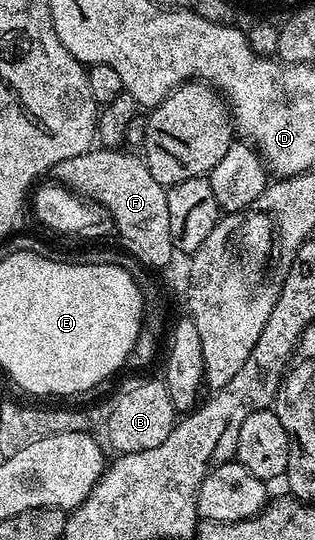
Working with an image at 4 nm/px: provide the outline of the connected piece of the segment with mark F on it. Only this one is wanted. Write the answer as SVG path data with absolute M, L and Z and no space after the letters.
M91 147L85 153L72 155L72 159L63 159L56 163L52 177L57 184L71 189L78 197L87 202L101 205L110 212L113 228L116 233L126 240L125 248L139 263L150 271L162 269L173 257L176 250L172 243L172 227L168 223L168 192L167 186L156 183L152 179L152 171L148 171L145 160L141 156L133 157L125 148L107 149L105 147Z

